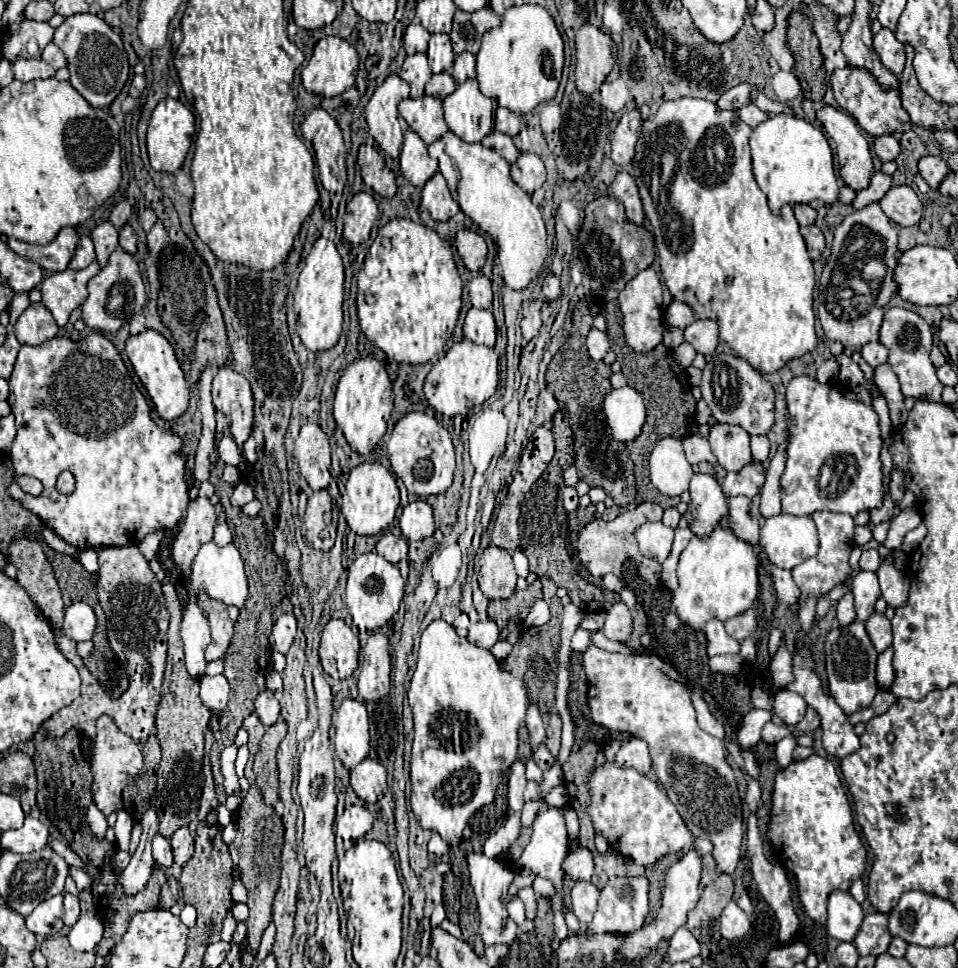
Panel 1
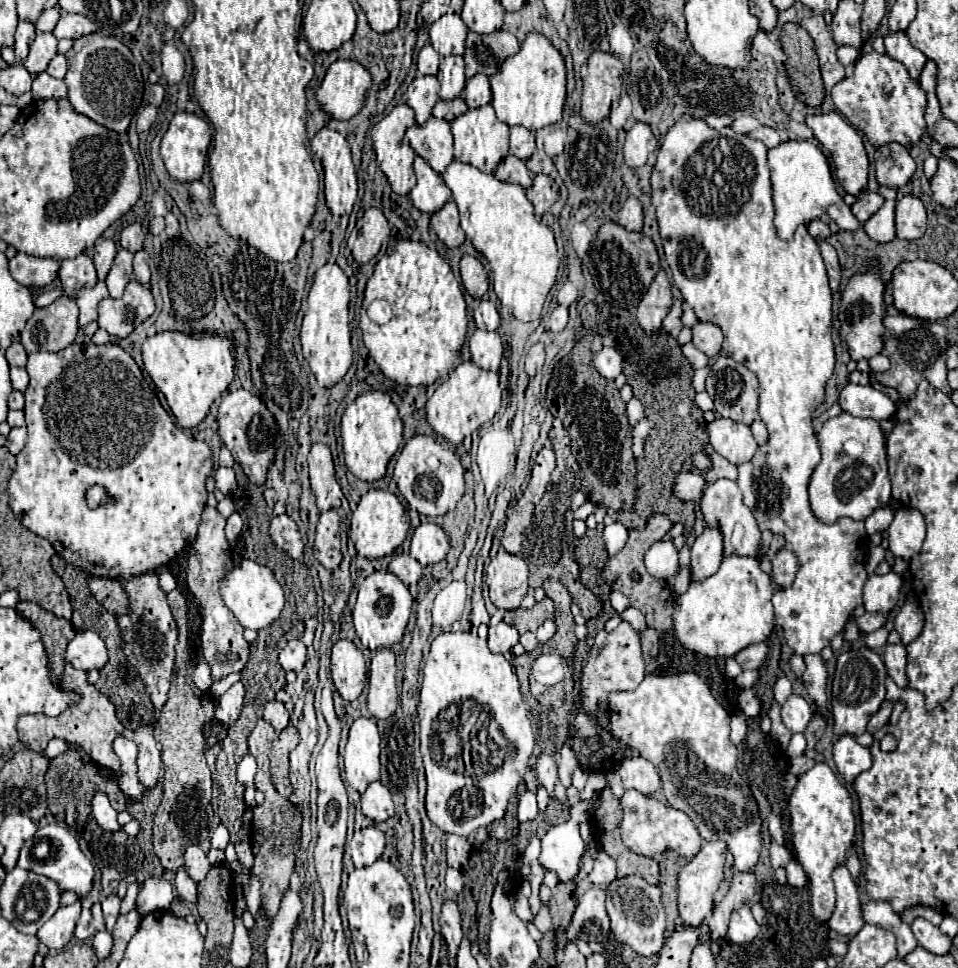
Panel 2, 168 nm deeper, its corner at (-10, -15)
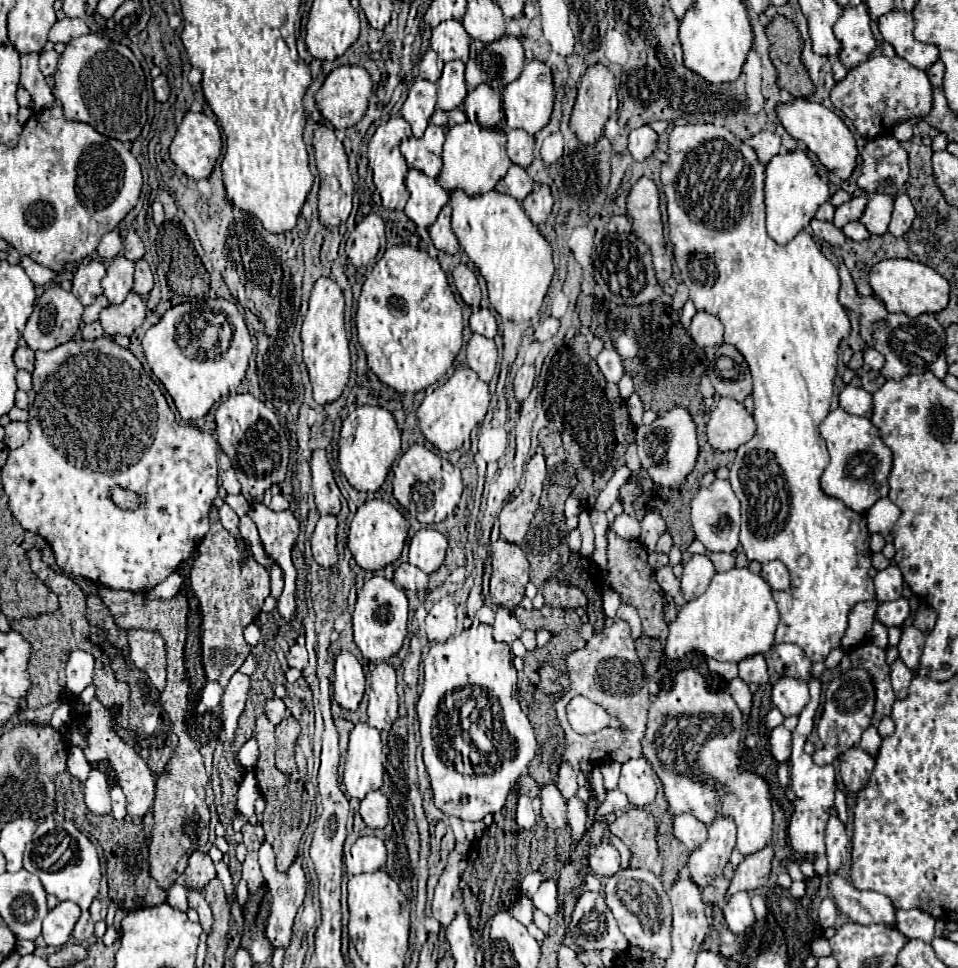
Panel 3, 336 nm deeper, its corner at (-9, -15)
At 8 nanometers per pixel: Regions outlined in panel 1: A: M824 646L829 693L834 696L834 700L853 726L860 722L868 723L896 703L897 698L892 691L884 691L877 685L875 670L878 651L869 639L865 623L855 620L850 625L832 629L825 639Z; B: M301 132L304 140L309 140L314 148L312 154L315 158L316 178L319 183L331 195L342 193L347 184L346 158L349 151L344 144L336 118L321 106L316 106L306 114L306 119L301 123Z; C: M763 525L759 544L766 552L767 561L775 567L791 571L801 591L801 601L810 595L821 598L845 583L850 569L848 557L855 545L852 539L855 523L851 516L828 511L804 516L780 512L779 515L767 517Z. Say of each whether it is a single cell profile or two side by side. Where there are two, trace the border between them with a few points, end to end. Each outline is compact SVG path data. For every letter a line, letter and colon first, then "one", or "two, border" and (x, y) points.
A: two, border (879, 690), (867, 706), (848, 716)
B: one
C: two, border (811, 515), (818, 537), (818, 550), (814, 556), (800, 562), (790, 570)

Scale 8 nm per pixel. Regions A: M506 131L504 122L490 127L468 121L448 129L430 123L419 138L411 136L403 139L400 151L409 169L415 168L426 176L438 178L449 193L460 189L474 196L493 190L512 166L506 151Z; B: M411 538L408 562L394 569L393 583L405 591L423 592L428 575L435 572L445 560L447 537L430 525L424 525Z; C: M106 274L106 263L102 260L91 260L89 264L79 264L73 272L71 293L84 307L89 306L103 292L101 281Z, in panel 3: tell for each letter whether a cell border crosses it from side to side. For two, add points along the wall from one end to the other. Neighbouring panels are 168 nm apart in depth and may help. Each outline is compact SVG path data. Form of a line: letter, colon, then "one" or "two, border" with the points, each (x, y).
A: two, border (446, 129), (441, 151), (442, 167), (438, 177)
B: two, border (408, 560), (418, 567), (428, 574)
C: one

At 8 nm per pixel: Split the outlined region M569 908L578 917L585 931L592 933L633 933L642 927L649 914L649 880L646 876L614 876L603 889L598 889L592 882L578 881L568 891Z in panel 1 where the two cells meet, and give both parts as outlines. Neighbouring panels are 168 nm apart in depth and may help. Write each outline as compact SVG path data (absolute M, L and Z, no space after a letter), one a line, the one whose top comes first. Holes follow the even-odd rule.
M614 876L601 889L592 924L585 931L592 933L633 933L642 927L649 914L649 880L646 876Z
M578 881L568 891L569 908L582 927L592 924L601 890L592 882Z

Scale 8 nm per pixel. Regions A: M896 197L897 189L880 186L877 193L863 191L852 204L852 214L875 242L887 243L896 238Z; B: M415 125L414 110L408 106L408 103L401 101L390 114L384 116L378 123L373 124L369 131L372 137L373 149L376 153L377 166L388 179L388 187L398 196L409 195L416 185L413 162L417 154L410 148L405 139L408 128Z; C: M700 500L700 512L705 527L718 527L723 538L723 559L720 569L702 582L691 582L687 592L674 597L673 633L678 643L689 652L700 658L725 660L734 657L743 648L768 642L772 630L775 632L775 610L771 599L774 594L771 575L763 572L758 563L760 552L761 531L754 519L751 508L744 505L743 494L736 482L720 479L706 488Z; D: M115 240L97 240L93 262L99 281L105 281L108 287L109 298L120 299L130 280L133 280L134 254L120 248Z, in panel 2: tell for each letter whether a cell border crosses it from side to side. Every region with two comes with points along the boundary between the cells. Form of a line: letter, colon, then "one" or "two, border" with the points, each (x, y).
A: two, border (877, 192), (882, 199), (882, 203), (863, 225)
B: one
C: two, border (723, 557), (732, 554), (746, 554), (757, 557)
D: two, border (119, 247), (105, 275), (105, 280)

